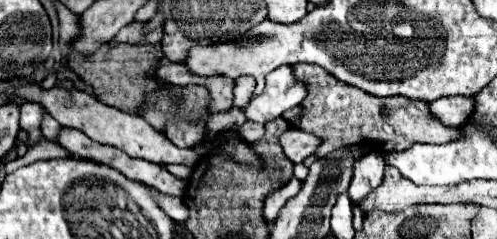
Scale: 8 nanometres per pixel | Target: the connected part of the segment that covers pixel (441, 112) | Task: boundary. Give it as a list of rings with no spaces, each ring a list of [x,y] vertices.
[[[450,97],[450,99],[432,101],[430,109],[448,127],[462,127],[468,123],[470,115],[474,113],[474,105],[476,101],[470,97]]]

